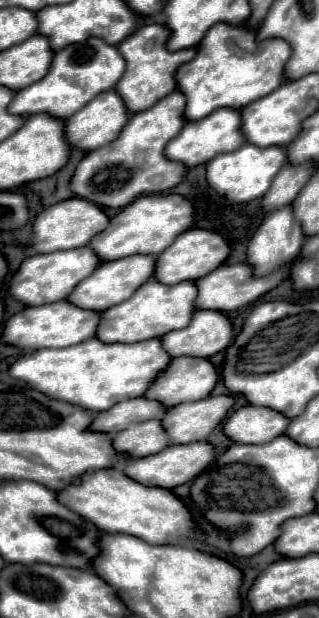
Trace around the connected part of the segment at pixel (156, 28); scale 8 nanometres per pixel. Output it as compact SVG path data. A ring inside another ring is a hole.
M140 24L128 38L124 38L116 46L118 52L122 50L120 54L126 60L126 70L124 70L124 76L120 78L120 82L116 84L116 92L120 92L120 96L124 96L124 104L128 104L128 112L132 112L132 114L152 108L152 104L156 104L158 100L162 100L164 96L174 92L176 90L176 80L174 80L176 68L186 64L188 60L192 60L192 56L196 54L194 48L168 52L164 46L168 36L170 36L170 32L162 24Z

